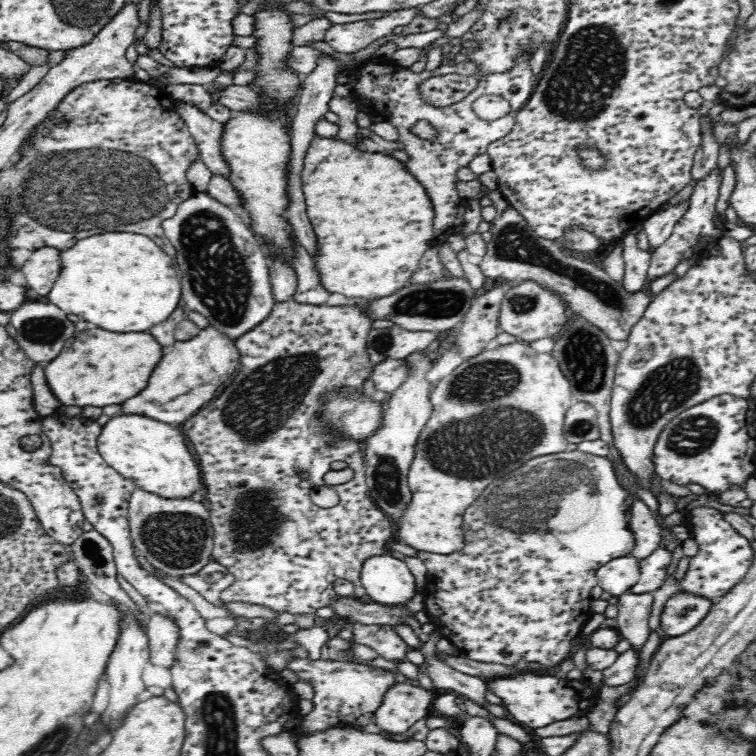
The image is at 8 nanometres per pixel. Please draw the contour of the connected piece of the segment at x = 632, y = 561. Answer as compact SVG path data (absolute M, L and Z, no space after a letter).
M631 554L610 560L595 575L599 585L611 595L620 596L638 584L641 576L639 559Z

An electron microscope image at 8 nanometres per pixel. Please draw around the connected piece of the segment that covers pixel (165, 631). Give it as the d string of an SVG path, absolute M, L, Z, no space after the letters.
M155 614L147 626L149 663L170 670L176 658L178 627L171 618Z

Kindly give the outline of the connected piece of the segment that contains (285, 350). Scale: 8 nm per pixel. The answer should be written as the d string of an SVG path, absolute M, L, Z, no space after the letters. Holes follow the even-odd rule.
M290 298L286 300L286 302L275 302L273 307L273 312L270 312L270 315L266 317L264 322L260 322L260 325L254 326L253 330L246 332L246 334L242 334L240 338L235 340L236 346L240 349L241 353L241 366L238 368L238 371L232 376L230 381L221 389L218 393L218 396L212 400L210 403L206 404L206 406L202 407L202 410L199 410L193 417L190 417L190 422L192 422L192 428L188 428L188 430L184 430L183 434L185 439L188 441L189 444L192 444L194 447L193 450L196 450L196 456L198 456L198 466L200 467L200 474L202 482L204 482L204 486L206 486L206 497L208 502L210 502L210 508L208 508L210 513L210 523L213 528L213 549L210 555L211 562L217 562L222 566L226 566L226 569L234 576L235 581L232 586L228 586L221 592L222 600L228 603L236 603L236 602L246 602L248 604L262 604L264 606L268 606L268 608L272 608L278 612L291 612L292 614L315 614L316 610L320 610L320 608L326 608L326 606L332 606L332 604L336 604L336 600L340 598L340 595L334 591L334 582L336 582L336 578L346 578L346 580L350 580L354 584L354 592L351 595L352 598L360 598L361 596L365 595L365 588L362 586L361 583L361 573L362 568L364 567L364 562L368 560L368 558L382 556L382 554L390 554L391 550L389 549L390 541L388 540L390 536L392 536L392 523L389 521L389 518L374 504L373 499L369 497L369 487L365 481L365 460L364 460L364 451L360 449L360 446L357 442L354 441L340 441L338 437L332 437L330 435L330 431L328 429L324 429L324 424L321 424L319 420L317 420L317 406L319 405L319 396L322 393L326 393L331 391L334 387L339 387L340 385L346 385L346 387L354 387L354 389L362 389L362 383L364 382L367 376L374 370L374 365L370 361L370 356L368 355L367 351L367 344L368 344L368 336L369 333L373 330L373 318L371 318L371 310L369 310L369 302L372 300L351 300L348 304L342 304L342 306L315 306L310 304L301 304L296 302L294 298ZM336 460L344 460L344 462L348 463L348 468L353 470L353 477L344 482L342 484L334 484L329 485L330 488L336 490L339 496L339 503L331 508L323 508L319 507L318 505L314 504L310 499L310 488L312 488L315 484L324 485L324 476L330 472L330 464L332 462L336 462ZM300 471L308 471L310 473L310 478L304 482L303 480L299 479L299 472Z

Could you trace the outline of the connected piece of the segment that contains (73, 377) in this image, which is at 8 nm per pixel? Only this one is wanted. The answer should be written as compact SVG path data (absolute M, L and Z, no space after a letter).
M82 330L74 332L74 336L65 342L62 350L56 354L45 368L46 380L58 401L68 406L108 406L108 404L123 404L126 400L138 396L150 382L150 376L162 361L160 342L150 332L132 332L132 334L114 334L108 330Z

